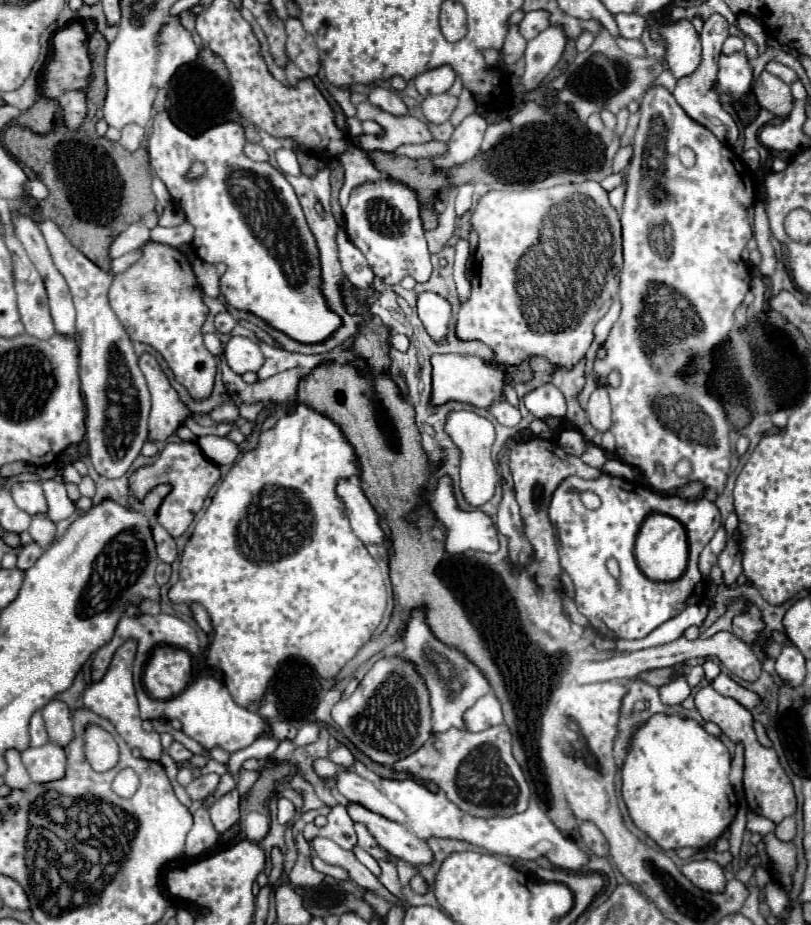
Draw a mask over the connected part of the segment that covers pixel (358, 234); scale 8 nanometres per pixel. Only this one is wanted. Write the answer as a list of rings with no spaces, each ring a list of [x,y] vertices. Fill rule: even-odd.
[[[389,178],[361,184],[353,190],[343,214],[349,240],[363,252],[373,274],[387,286],[399,284],[405,276],[413,276],[417,282],[429,280],[431,260],[419,218],[419,204],[411,188],[393,184]]]

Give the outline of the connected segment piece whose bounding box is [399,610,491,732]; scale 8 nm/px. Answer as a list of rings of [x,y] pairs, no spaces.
[[[413,610],[409,622],[407,622],[407,630],[401,638],[401,656],[409,662],[413,662],[417,666],[417,672],[425,678],[425,684],[429,688],[431,694],[431,708],[433,708],[433,730],[435,732],[445,732],[449,728],[465,728],[461,724],[461,712],[465,712],[465,708],[469,708],[469,704],[473,704],[473,700],[479,700],[481,696],[489,694],[489,682],[485,680],[485,676],[481,676],[479,668],[475,664],[469,664],[469,660],[465,660],[465,656],[461,656],[461,652],[453,650],[453,648],[445,648],[445,644],[441,644],[429,630],[429,626],[425,624],[425,612],[423,610]]]

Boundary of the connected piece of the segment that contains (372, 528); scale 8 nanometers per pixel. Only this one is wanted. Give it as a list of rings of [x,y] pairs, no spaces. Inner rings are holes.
[[[359,478],[341,480],[337,486],[337,494],[345,502],[347,516],[351,520],[351,528],[355,536],[363,544],[385,544],[387,536],[379,524],[379,514],[363,494]]]

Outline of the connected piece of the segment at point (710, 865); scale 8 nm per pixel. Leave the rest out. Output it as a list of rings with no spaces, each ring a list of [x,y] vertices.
[[[693,860],[681,868],[681,872],[701,890],[705,892],[723,892],[725,890],[725,874],[723,868],[713,860]]]

